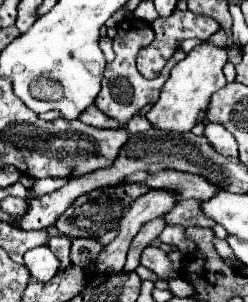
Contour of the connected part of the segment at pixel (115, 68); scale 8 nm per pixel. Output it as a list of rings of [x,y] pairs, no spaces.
[[[125,18],[123,22],[117,24],[117,36],[113,38],[115,60],[113,60],[111,64],[107,64],[107,68],[105,68],[101,92],[99,92],[99,96],[95,98],[95,106],[97,106],[103,114],[107,114],[107,116],[119,120],[121,124],[127,124],[127,122],[131,120],[131,116],[133,116],[135,112],[139,112],[145,104],[155,104],[155,102],[159,100],[159,92],[161,92],[163,84],[165,84],[167,78],[169,78],[169,70],[171,70],[179,60],[185,58],[185,52],[183,52],[183,50],[177,50],[177,52],[169,58],[169,62],[165,64],[165,68],[161,70],[161,74],[159,74],[157,78],[149,80],[149,78],[145,78],[145,76],[141,76],[139,70],[137,70],[137,66],[135,66],[135,60],[137,60],[139,50],[145,48],[151,40],[153,40],[153,30],[151,30],[151,26],[149,26],[147,22],[143,22],[143,20],[139,20],[139,18]]]

